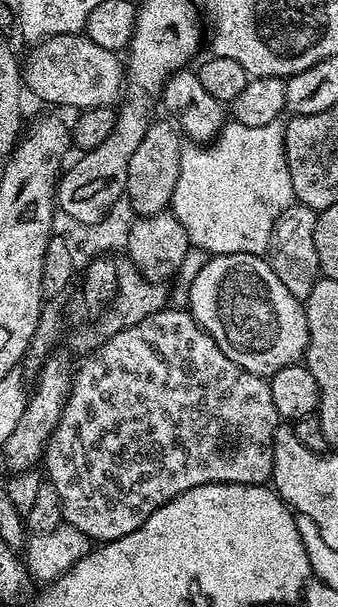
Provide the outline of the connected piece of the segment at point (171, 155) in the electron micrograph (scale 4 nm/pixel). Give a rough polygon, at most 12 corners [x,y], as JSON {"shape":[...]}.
{"shape":[[152,121],[127,166],[138,217],[172,205],[183,142]]}

